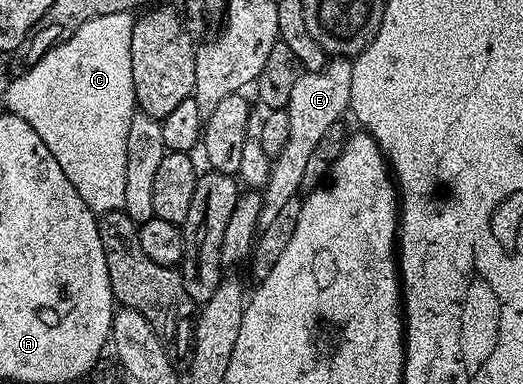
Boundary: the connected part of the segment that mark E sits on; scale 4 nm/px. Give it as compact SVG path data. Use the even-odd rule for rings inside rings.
M336 56L318 72L301 73L299 80L294 83L286 107L290 116L290 136L282 147L282 152L278 152L278 156L272 159L268 183L262 188L264 203L260 212L261 227L269 226L274 216L278 216L282 204L301 193L302 175L306 172L306 164L310 161L314 148L318 148L322 136L326 136L326 132L330 132L330 128L341 121L340 117L349 113L352 70L353 63L347 57Z

